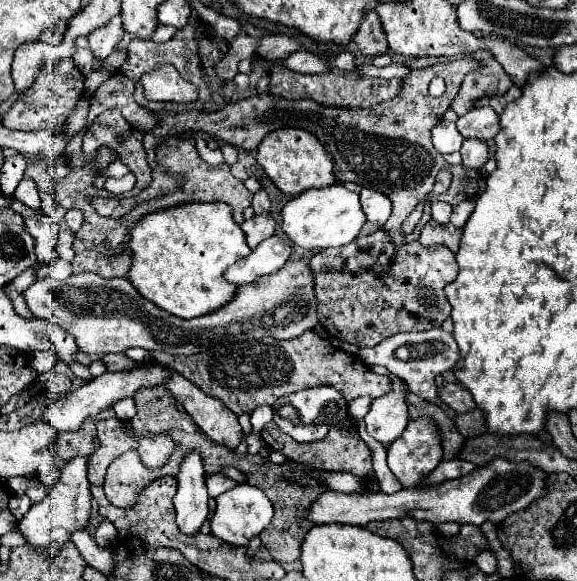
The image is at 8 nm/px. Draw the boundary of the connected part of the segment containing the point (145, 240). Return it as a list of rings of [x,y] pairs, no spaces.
[[[192,203],[150,213],[130,231],[134,263],[128,271],[132,285],[164,311],[194,319],[218,311],[234,293],[236,285],[224,279],[224,271],[250,253],[246,235],[232,219],[226,203]]]

